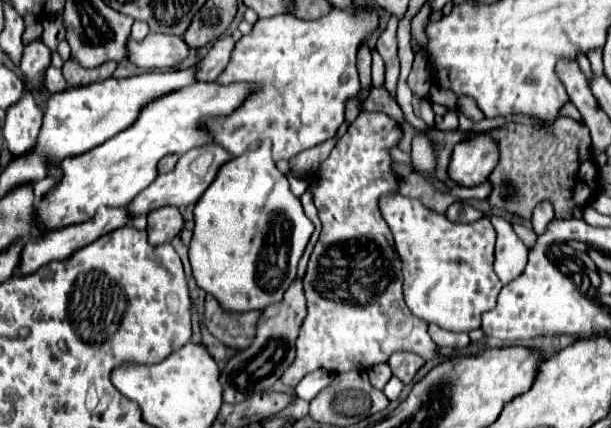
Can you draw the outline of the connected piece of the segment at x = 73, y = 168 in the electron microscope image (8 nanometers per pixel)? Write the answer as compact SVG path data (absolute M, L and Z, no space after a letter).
M196 83L146 103L130 127L102 145L82 155L66 157L60 163L64 177L36 203L34 227L40 233L46 233L74 223L84 223L94 217L98 207L126 207L132 197L136 197L156 179L156 165L164 155L182 155L192 147L208 143L208 135L200 127L204 115L232 113L232 109L238 107L250 91L254 91L254 87L244 83Z

